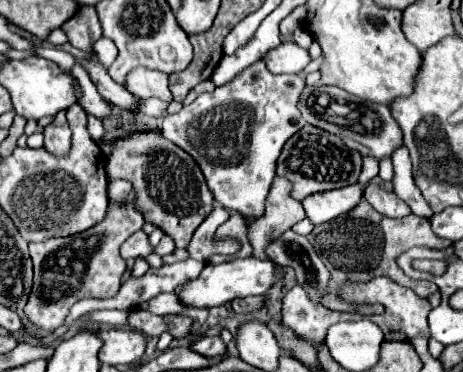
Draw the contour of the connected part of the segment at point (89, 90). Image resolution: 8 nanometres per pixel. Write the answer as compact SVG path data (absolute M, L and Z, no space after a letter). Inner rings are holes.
M76 64L76 66L72 68L72 74L82 82L82 85L80 85L82 96L80 96L78 104L80 104L90 116L94 116L94 118L98 118L98 120L108 118L108 116L112 114L112 104L106 102L106 100L98 94L95 84L91 81L88 74L84 72L84 68L80 68L80 66Z

